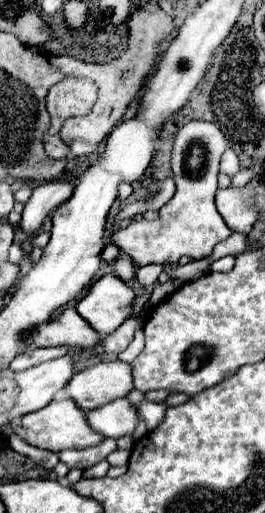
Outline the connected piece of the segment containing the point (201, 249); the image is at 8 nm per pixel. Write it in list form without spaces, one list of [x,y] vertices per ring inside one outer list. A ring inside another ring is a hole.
[[[193,120],[179,128],[179,132],[175,134],[171,158],[173,180],[177,184],[175,196],[159,210],[159,220],[141,220],[113,232],[111,236],[111,242],[125,250],[125,254],[137,268],[147,264],[173,264],[181,256],[201,260],[211,256],[215,244],[229,238],[231,228],[223,222],[215,205],[220,157],[227,148],[229,144],[223,132],[213,122]],[[211,176],[215,176],[215,182],[211,182]]]

